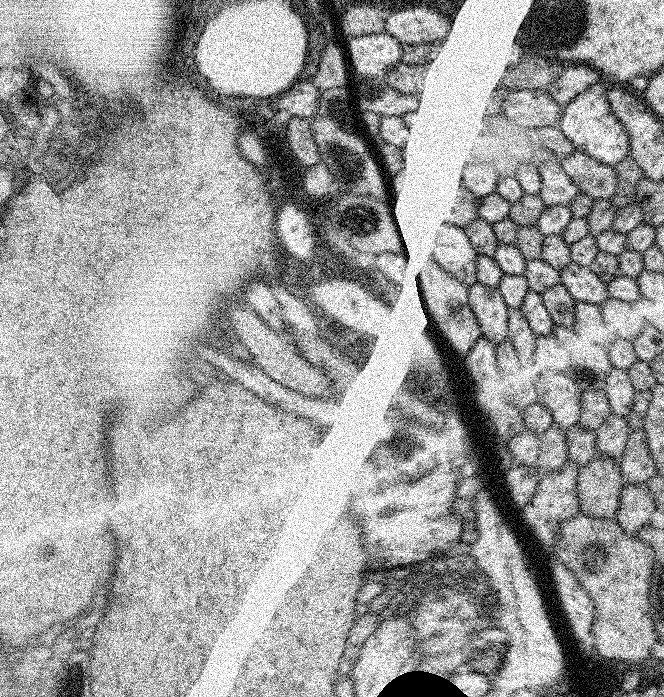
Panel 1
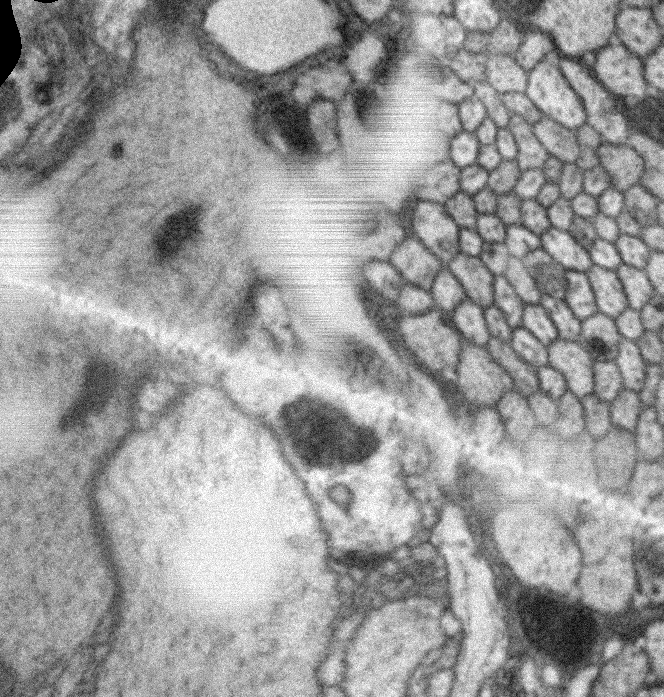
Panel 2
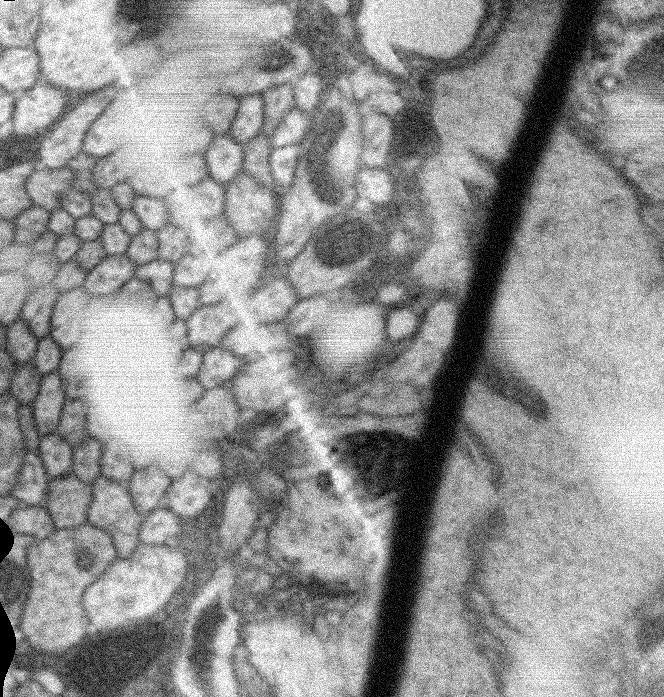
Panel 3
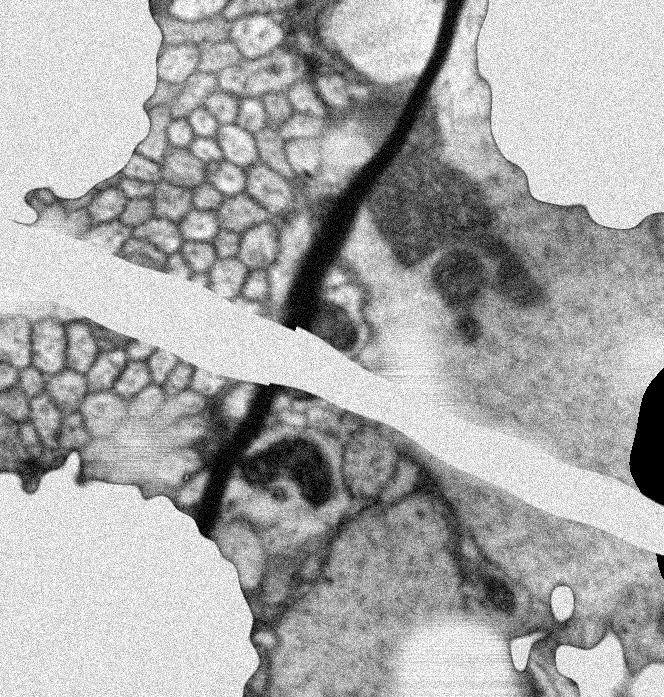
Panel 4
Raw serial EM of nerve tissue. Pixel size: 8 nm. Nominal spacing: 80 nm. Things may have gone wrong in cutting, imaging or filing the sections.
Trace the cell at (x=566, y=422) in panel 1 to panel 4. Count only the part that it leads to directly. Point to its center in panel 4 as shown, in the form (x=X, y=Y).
(x=102, y=411)

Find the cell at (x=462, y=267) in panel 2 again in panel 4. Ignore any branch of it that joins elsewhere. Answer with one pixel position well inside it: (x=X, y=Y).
(x=227, y=279)

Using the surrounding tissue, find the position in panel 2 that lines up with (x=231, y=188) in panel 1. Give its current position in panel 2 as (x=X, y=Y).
(x=233, y=169)

